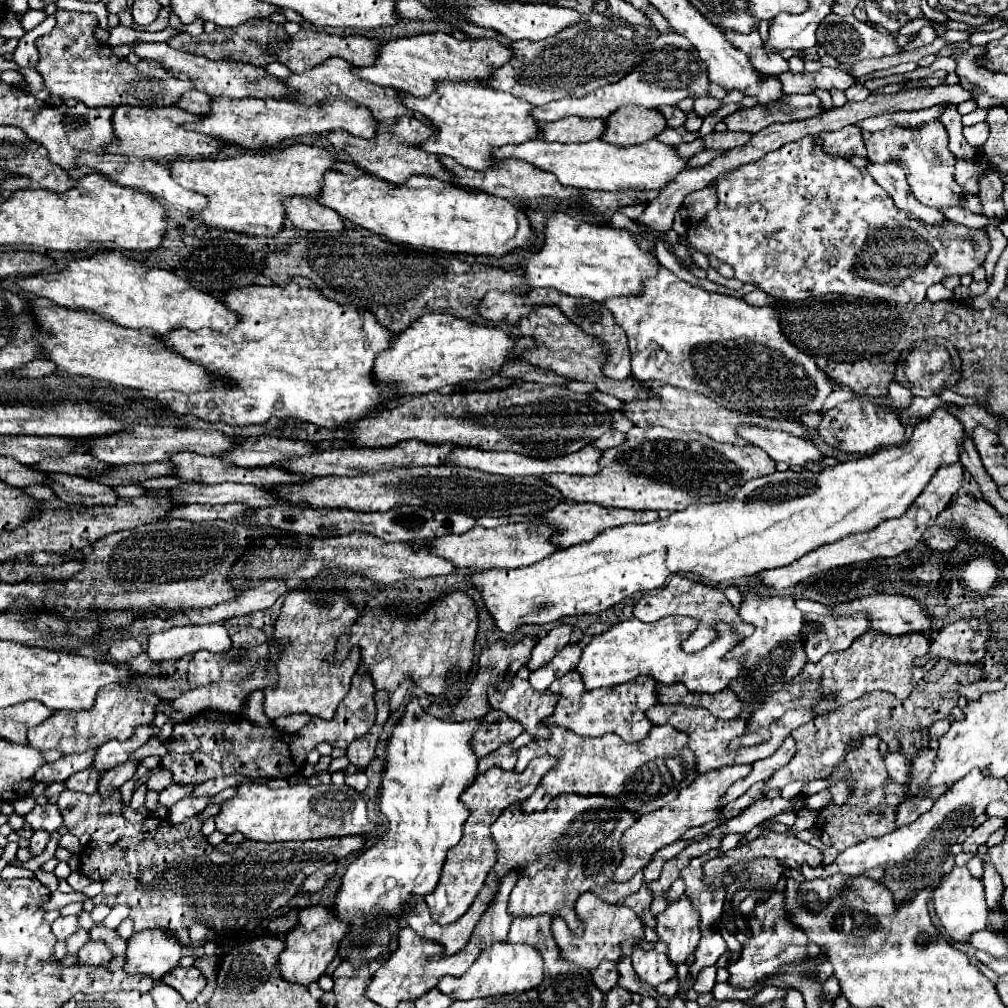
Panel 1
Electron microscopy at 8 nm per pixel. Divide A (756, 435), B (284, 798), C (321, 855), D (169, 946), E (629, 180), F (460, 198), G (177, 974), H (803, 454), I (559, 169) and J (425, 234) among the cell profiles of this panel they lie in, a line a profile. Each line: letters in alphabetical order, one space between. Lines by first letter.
A H
B
C
D
E I
F J
G

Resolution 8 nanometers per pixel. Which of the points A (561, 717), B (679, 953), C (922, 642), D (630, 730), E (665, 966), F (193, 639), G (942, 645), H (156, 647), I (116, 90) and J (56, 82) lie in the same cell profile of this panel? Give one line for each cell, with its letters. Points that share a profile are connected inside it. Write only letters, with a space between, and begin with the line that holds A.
A D
B
C
E
F H
G
I J

